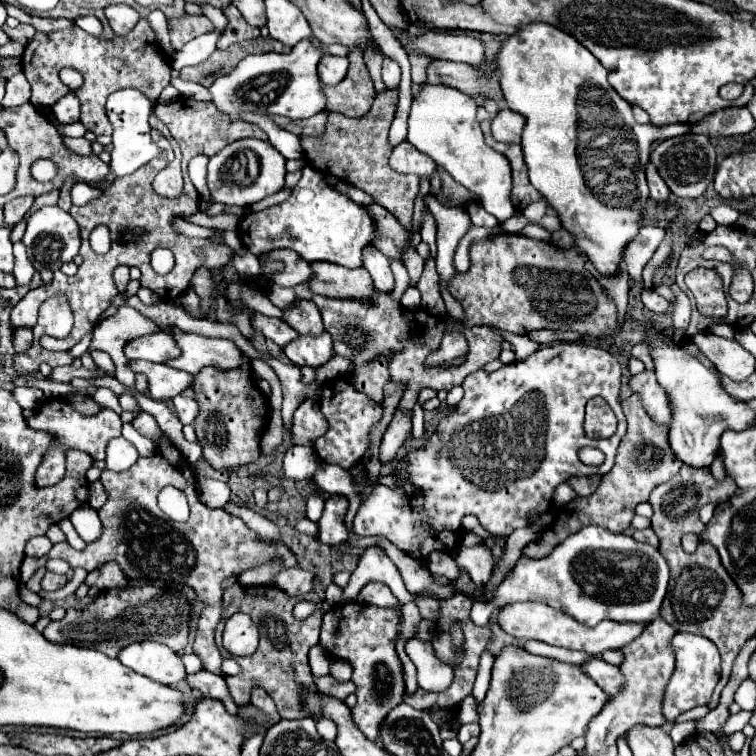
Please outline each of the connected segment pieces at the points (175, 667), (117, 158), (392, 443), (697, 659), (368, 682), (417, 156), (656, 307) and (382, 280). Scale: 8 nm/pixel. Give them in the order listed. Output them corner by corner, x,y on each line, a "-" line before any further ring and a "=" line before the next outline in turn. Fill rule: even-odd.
154,641
126,645
118,653
118,661
162,685
174,685
186,675
178,653
=
122,89
108,97
106,109
108,109
108,119
114,127
114,133
112,133
114,151
112,151
112,159
110,159
110,171
112,171
114,179
134,173
138,167
142,167
144,163
148,163
154,157
166,159
166,151
162,151
150,137
148,119
150,119
152,107
154,107
152,101
148,97
144,97
144,93
138,89
=
396,413
396,417
392,419
392,423
388,425
384,439
380,443
380,463
386,465
390,461
394,461
396,451
400,449
400,445
404,443
404,439
411,434
412,422
408,413
=
676,633
670,641
670,647
676,653
676,667
664,689
662,715
666,721
674,723
680,713
686,713
698,705
706,705
710,701
710,695
720,679
720,653
710,639
692,633
=
354,601
354,603
346,603
344,607
334,605
328,613
324,613
322,631
320,631
320,647
330,647
332,657
350,663
350,667
354,669
352,681
356,683
358,703
352,707
352,717
356,717
356,725
360,725
362,733
366,733
366,737
372,737
372,741
376,743
378,743
376,725
388,715
388,709
394,709
402,701
402,695
404,695
404,671
398,659
398,653
394,649
396,621
398,621
398,613
394,609
382,609
376,605
364,605
=
402,141
394,147
390,155
390,167
400,173
412,173
418,177
430,177
436,169
436,163
422,151
418,151
412,143
=
642,289
642,301
646,303
648,309
652,309
652,311
656,311
656,313
664,313
664,311
670,309
670,305
666,305
664,297
658,297
652,289
=
366,245
362,249
362,261
364,261
364,269
372,275
376,289
380,291
394,289
394,277
390,271
390,263
382,251
378,251
374,245

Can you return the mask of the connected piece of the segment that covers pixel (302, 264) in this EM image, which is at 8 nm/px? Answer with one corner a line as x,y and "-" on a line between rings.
272,249
266,251
262,255
258,255
260,265
268,265
274,261
284,263
282,271
270,273
270,281
276,285
284,285
284,287
294,287
298,283
306,283
306,279
312,275
310,263
304,261
296,251
292,249

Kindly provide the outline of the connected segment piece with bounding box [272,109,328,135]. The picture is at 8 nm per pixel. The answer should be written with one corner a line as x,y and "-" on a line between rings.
320,111
316,113
316,117
308,117
304,121
292,121
288,117
272,117
276,121
276,125
280,125
282,129
294,133
294,135
316,135
316,133
322,133
324,131
324,125
328,121
328,111

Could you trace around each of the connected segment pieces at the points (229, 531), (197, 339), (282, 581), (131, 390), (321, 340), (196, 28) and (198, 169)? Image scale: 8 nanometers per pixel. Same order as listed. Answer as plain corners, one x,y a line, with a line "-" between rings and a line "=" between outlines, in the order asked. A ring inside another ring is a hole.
162,433
156,441
156,451
150,457
139,457
136,463
124,473
102,473
102,485
108,493
106,503
98,509
102,521
102,535
88,543
82,551
74,551
66,541
56,543
48,553
48,559
60,557
70,563
70,567
84,567
94,571
108,561
116,561
122,571
134,581
172,581
192,587
202,601
202,613
198,619
198,631
194,639
194,653
202,659
204,669
216,675
222,673
222,657
214,645
214,627
222,619
222,581
228,575
242,573
262,561
272,557
282,557
286,567
294,567
296,559
284,543
272,545
262,541
252,533
238,517
226,513
224,509
210,509
198,499
196,475
192,475
190,465
180,457
180,451
172,439
-
166,487
178,487
188,495
190,519
186,523
170,521
158,507
156,497
=
174,327
170,331
180,349
180,355
176,359
166,361
168,367
182,369
182,371
194,375
206,365
212,365
216,369
234,369
234,367
242,365
240,349
228,339
202,337
202,335
186,333
178,327
=
280,571
272,583
280,585
280,589
284,589
290,597
298,597
312,589
312,581
312,571
=
120,305
120,309
118,309
118,313
116,315
112,315
112,317
108,317
108,319
104,319
104,321
100,321
98,325
96,325
96,329
94,329
94,337
92,337
92,343
90,343
90,347
88,347
88,353
92,353
92,351
106,351
110,357
112,357
112,361
114,361
114,365
118,367
118,381
124,385
124,393
122,393
122,397
120,397
120,405
122,405
122,411
132,411
132,413
140,413
142,409
140,409
140,405
138,405
138,401
136,401
136,397
134,397
134,393
136,393
136,375
135,373
128,367
129,359
124,357
124,341
128,341
128,337
138,337
138,335
144,335
144,333
152,333
152,331
156,331
156,329
160,329
154,321
150,321
150,319
146,319
142,313
138,313
136,309
132,309
130,305
=
328,331
320,335
300,335
284,345
284,353
292,363
318,367
334,355
332,337
=
184,13
184,15
170,21
170,41
172,41
172,47
176,51
182,49
194,37
200,37
200,35
212,33
212,31
214,31
214,25
204,15
=
198,155
190,161
190,179
194,183
194,187
198,189
198,193
210,203
210,191
208,191
208,183
206,183
206,165
208,165
208,157

